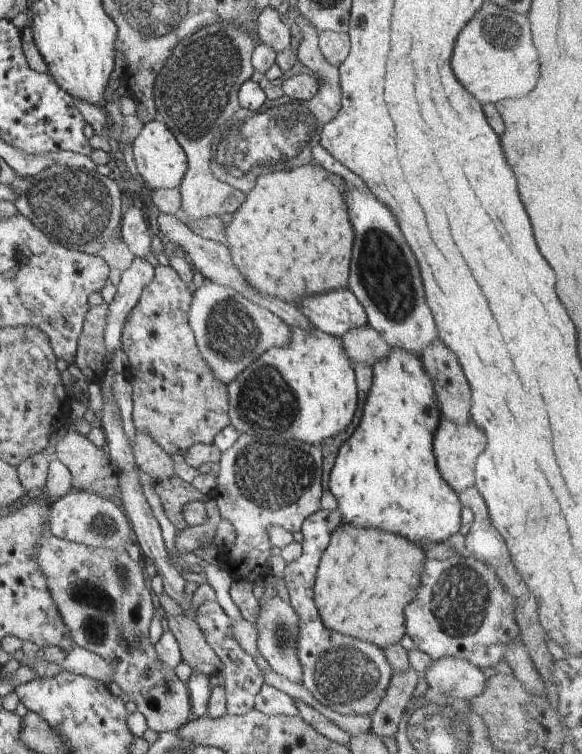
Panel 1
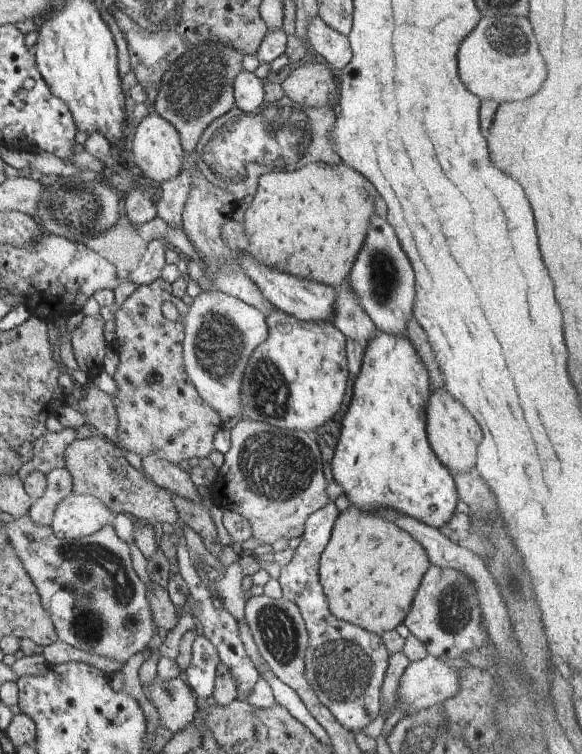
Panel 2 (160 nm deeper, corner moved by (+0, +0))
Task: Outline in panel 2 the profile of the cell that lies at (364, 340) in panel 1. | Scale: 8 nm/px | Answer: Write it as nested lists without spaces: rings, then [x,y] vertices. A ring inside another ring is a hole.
[[[346,279],[340,286],[335,288],[335,312],[333,323],[340,329],[348,339],[365,340],[375,335],[378,328],[374,321],[361,307],[358,297]]]

